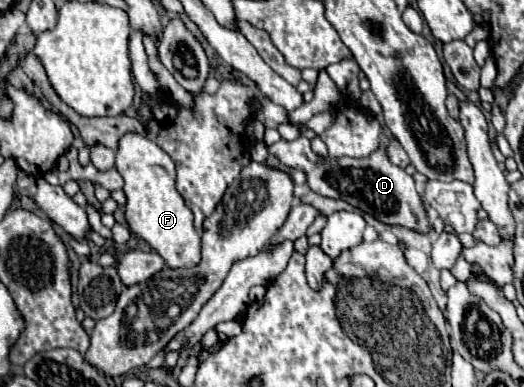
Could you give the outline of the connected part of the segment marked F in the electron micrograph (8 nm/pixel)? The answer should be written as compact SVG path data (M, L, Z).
M125 133L117 147L117 171L125 181L129 227L145 239L169 267L193 267L201 261L201 235L193 227L191 209L175 189L173 159L149 137L139 133Z

